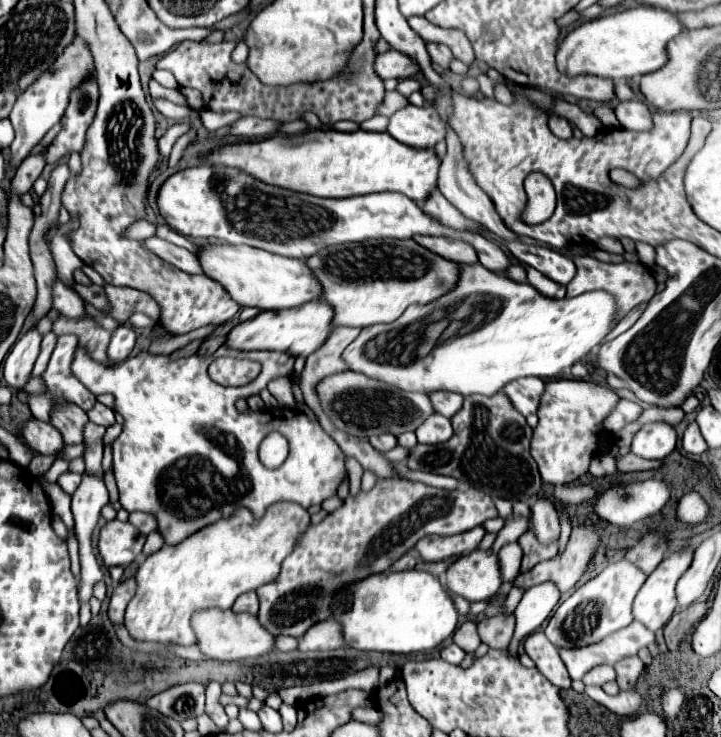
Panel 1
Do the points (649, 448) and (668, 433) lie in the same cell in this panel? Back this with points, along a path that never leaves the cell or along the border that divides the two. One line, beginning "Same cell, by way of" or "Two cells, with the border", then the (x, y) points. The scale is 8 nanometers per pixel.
Same cell, by way of (652, 437)

